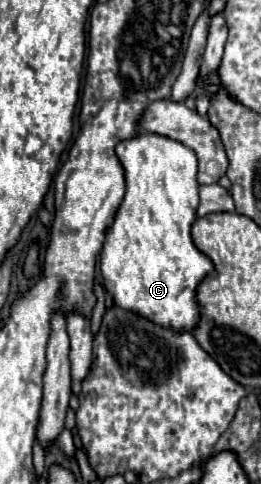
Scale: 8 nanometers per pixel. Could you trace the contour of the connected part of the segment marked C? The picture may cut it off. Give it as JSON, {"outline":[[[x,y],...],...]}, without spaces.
{"outline":[[[142,133],[116,145],[124,167],[126,195],[106,233],[100,273],[114,305],[138,313],[174,333],[194,331],[200,321],[196,289],[214,263],[196,249],[190,227],[198,209],[196,153],[168,137]]]}

